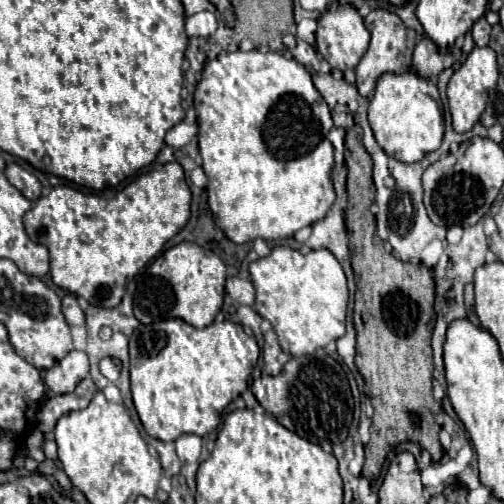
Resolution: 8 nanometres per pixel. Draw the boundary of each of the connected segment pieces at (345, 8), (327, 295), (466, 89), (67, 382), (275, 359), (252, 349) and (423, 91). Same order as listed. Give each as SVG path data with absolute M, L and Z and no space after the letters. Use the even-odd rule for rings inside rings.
M341 5L337 9L325 11L321 15L321 19L319 19L319 27L317 27L315 37L317 37L317 51L323 55L323 59L333 69L339 69L339 71L355 69L357 63L359 63L359 59L365 55L365 51L369 47L369 39L371 39L369 31L363 25L361 15L351 5Z
M279 245L267 257L253 261L249 273L257 291L255 311L271 321L280 341L283 337L282 341L288 343L293 357L311 355L315 349L345 335L347 281L329 249L315 249L303 255L297 249Z
M475 47L465 59L465 63L453 73L447 87L447 101L449 101L449 111L453 117L453 129L457 133L471 131L471 127L479 121L487 103L489 91L497 87L497 77L499 77L499 69L497 69L495 51L491 47Z
M73 349L45 371L45 385L49 391L59 395L73 391L85 377L89 377L89 357L85 351Z
M267 331L265 333L265 345L263 345L263 361L265 373L275 376L281 373L281 367L291 359L291 355L283 353L283 349L279 347L277 335L275 331Z
M165 319L137 327L129 339L129 355L130 389L143 429L159 441L175 441L183 433L203 437L217 429L223 409L247 389L249 375L259 358L259 346L253 336L245 335L241 325L231 321L215 321L197 329L183 319Z
M385 73L377 81L373 99L369 103L369 125L375 133L379 147L401 163L417 163L427 153L439 149L443 141L443 115L437 107L439 91L429 79L421 79L417 73L393 75Z

